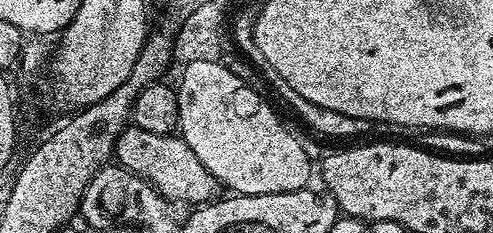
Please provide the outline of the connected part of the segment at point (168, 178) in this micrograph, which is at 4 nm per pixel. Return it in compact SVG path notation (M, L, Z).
M129 124L116 137L114 158L125 170L150 183L169 202L189 202L189 207L199 208L221 197L222 187L210 168L206 168L202 160L190 152L190 144L186 144L186 140L175 133L146 132L146 128Z

